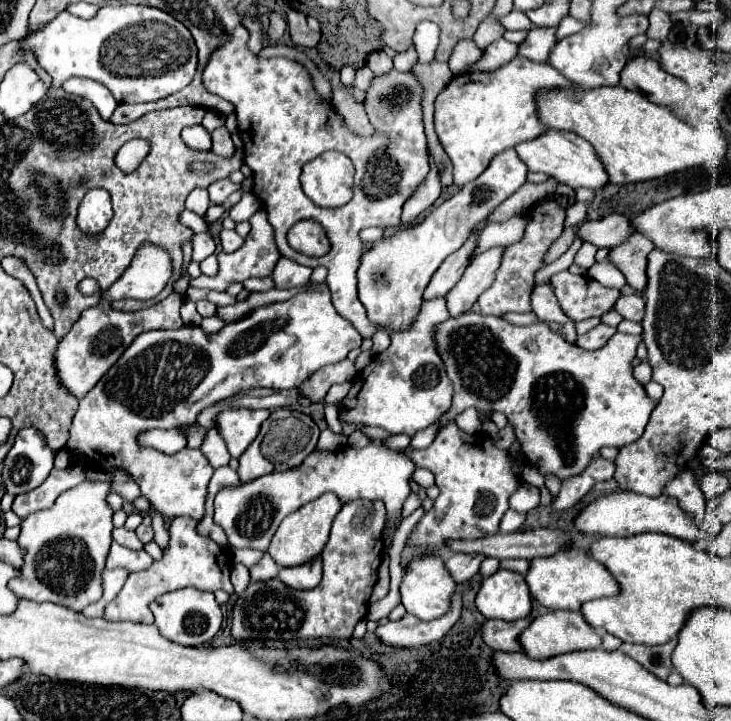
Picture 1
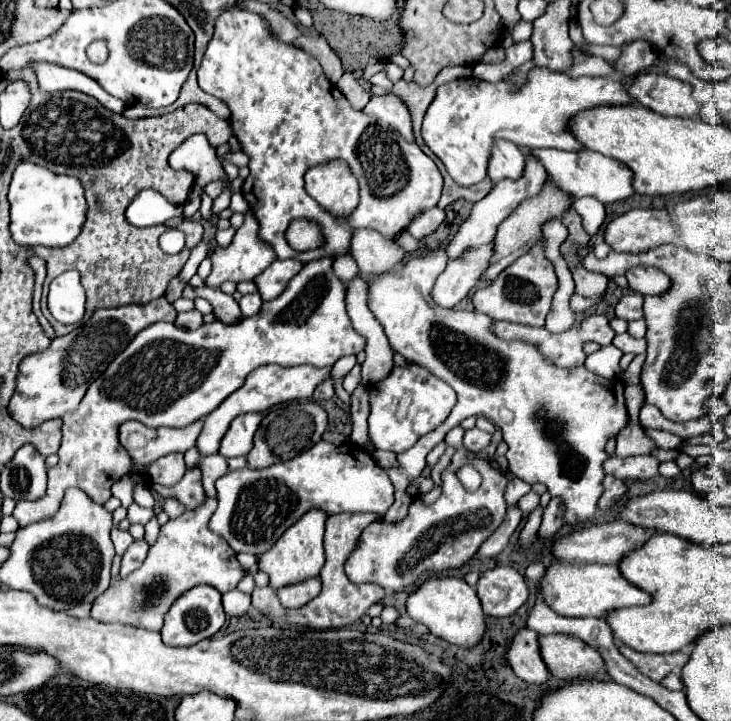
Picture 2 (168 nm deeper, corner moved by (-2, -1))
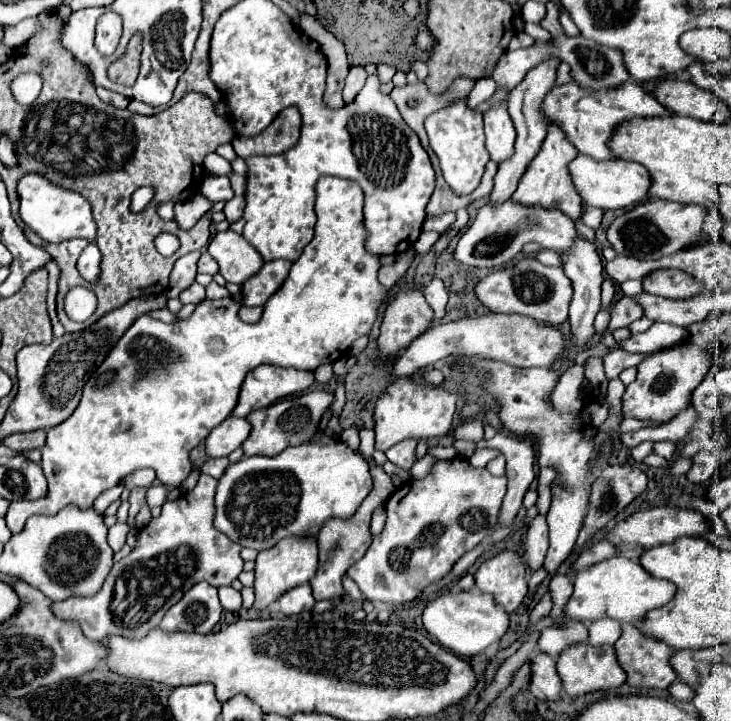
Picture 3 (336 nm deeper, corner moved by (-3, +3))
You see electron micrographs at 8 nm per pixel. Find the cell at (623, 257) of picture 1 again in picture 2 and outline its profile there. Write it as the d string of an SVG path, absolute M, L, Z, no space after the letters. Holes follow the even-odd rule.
M636 266L636 268L630 268L626 272L626 278L628 278L628 284L634 292L638 294L644 294L644 296L660 296L664 292L670 290L672 282L670 278L658 270L658 268L652 268L652 266Z

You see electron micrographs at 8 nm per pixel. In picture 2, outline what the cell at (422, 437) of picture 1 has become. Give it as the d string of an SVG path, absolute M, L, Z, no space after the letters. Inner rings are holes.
M318 442L310 450L298 454L292 460L278 462L264 470L252 470L248 466L226 472L216 482L216 496L218 508L210 518L210 530L220 534L234 552L250 552L254 556L264 554L274 542L308 510L318 508L326 514L340 514L340 512L387 512L394 502L394 486L384 468L380 468L374 458L356 444L356 454L346 448L338 448L332 442Z

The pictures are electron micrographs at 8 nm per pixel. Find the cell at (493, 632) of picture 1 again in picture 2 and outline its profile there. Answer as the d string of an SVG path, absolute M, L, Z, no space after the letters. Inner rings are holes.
M522 628L514 636L514 642L506 654L506 660L510 662L514 674L528 684L544 684L550 678L550 672L540 656L538 636L532 630Z

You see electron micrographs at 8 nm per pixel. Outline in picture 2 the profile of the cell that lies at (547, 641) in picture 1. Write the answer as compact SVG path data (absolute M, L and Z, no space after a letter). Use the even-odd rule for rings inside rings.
M566 634L540 638L540 652L550 674L560 680L594 678L606 666L598 650L592 650L576 638L566 638Z

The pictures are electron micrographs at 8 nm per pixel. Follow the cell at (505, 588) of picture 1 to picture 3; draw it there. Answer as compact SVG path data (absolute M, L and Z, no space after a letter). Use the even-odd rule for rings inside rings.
M505 550L495 558L485 560L475 572L475 584L481 592L491 594L495 604L503 606L503 610L517 610L527 596L527 580L521 556Z

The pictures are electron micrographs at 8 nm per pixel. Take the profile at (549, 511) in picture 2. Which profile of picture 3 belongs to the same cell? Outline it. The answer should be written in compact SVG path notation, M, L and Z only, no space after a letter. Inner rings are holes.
M537 516L529 522L529 534L525 542L525 558L531 570L543 566L545 552L547 552L547 520L545 516Z

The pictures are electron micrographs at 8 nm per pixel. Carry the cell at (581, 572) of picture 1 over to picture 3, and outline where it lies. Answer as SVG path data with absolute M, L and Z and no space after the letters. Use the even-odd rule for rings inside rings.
M617 554L609 560L597 562L577 572L577 578L573 582L573 594L565 606L565 616L579 622L613 618L623 624L637 624L649 610L667 604L675 596L675 590L677 588L671 582L653 578L643 570L641 564Z

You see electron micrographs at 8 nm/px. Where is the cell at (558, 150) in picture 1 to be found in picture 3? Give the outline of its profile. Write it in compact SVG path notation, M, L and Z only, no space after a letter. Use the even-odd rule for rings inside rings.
M577 154L577 158L573 158L573 162L569 164L569 174L583 202L603 210L619 210L619 208L637 204L641 198L647 196L647 190L651 186L649 172L641 164L629 162L629 160L599 162L583 154Z

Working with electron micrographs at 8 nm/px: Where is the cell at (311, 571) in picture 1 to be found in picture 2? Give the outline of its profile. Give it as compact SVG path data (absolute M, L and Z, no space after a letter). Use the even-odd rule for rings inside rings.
M310 578L304 584L300 582L294 586L284 586L282 590L278 590L278 598L284 608L302 608L312 598L316 598L318 592L320 592L320 578Z

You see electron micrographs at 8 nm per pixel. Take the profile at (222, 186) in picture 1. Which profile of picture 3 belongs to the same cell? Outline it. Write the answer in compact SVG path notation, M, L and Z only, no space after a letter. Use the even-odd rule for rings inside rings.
M207 176L201 184L201 194L211 202L219 202L219 200L227 202L233 198L233 190L227 176Z

